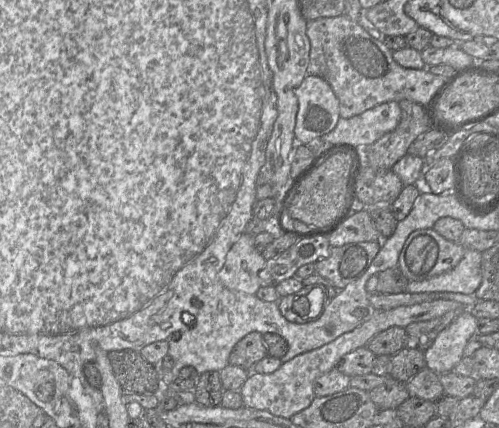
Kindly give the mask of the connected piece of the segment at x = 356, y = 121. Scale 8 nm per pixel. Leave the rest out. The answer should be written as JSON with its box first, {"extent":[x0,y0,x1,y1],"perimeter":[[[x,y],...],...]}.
{"extent":[311,101,401,155],"perimeter":[[[390,101],[363,113],[350,117],[340,117],[336,127],[320,137],[311,146],[314,155],[318,155],[327,145],[337,142],[351,143],[365,149],[383,135],[396,128],[401,119],[401,109],[398,102]]]}

